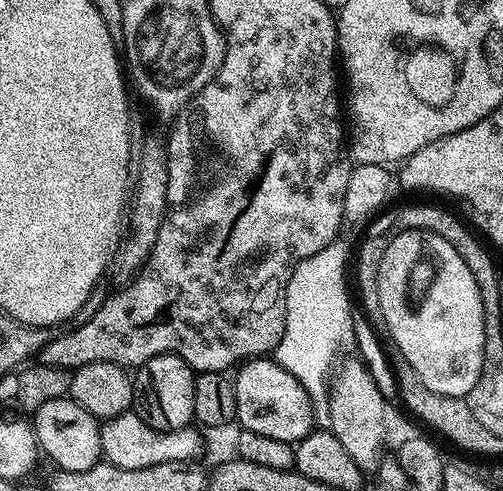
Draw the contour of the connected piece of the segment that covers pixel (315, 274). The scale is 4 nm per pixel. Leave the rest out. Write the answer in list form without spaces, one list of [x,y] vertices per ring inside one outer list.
[[[339,238],[331,242],[324,250],[318,251],[307,260],[301,260],[294,268],[292,278],[286,287],[286,325],[284,338],[280,338],[278,347],[274,349],[273,359],[278,361],[288,374],[292,374],[304,386],[310,395],[310,403],[314,406],[314,419],[318,422],[329,421],[330,401],[328,399],[328,375],[334,359],[339,359],[338,351],[354,338],[354,318],[350,308],[350,296],[346,293],[346,259],[351,259],[352,252],[346,249],[345,239]]]

